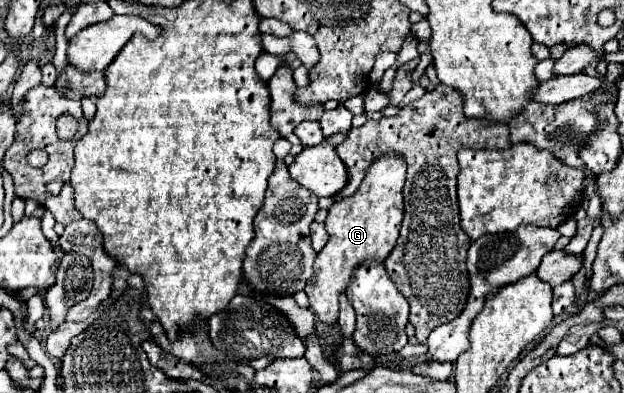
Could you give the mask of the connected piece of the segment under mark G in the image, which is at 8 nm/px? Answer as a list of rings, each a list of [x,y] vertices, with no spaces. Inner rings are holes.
[[[396,155],[380,157],[370,165],[360,189],[354,195],[340,199],[330,207],[328,217],[324,221],[326,231],[330,233],[330,241],[318,253],[314,261],[314,275],[304,289],[310,299],[312,313],[322,323],[328,325],[338,323],[340,315],[338,301],[340,295],[346,291],[348,281],[352,279],[356,267],[368,261],[384,263],[390,251],[394,249],[400,223],[404,217],[404,201],[402,201],[404,179],[406,179],[406,163],[400,157]]]

